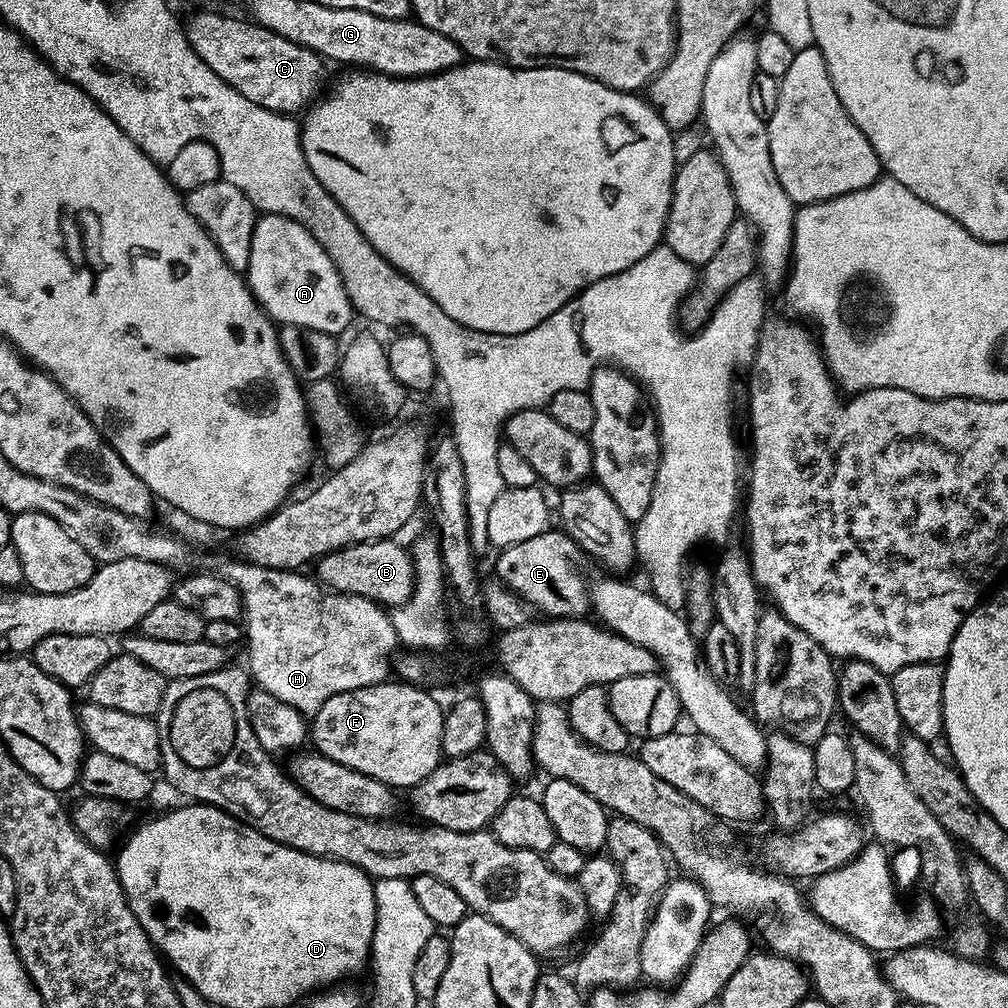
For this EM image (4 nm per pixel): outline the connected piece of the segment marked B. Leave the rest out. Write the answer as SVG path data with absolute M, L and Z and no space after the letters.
M395 539L387 540L369 540L366 544L352 544L349 548L339 548L337 552L329 552L327 556L319 557L315 565L315 579L323 587L334 591L342 592L345 596L361 596L367 600L374 601L375 604L387 606L389 609L399 608L405 604L412 596L416 575L412 558L407 547L395 544Z

